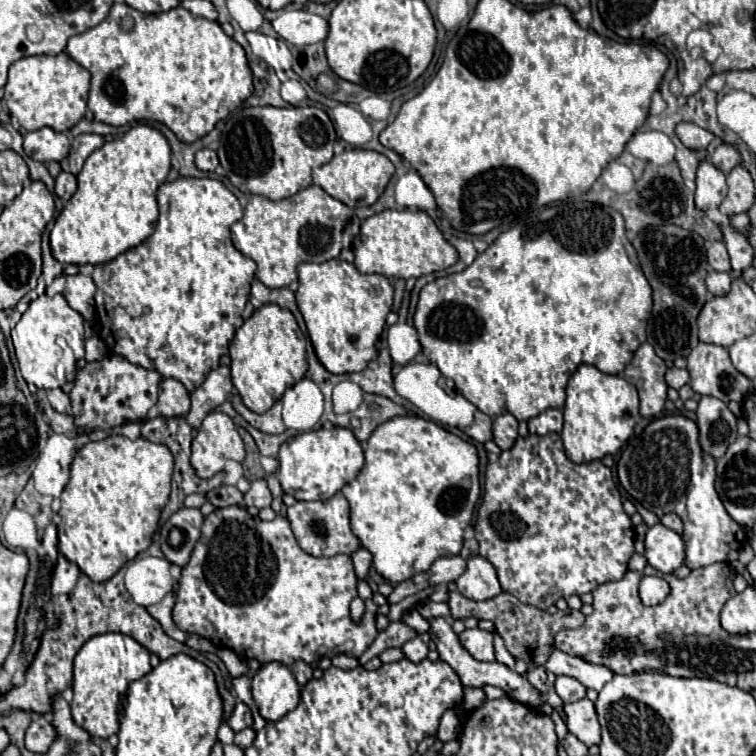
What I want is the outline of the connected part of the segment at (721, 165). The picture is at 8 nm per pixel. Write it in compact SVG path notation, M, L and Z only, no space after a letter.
M728 143L718 145L718 149L712 153L710 161L712 161L712 163L714 163L722 173L730 173L736 165L742 163L740 153L738 153L732 145L728 145Z

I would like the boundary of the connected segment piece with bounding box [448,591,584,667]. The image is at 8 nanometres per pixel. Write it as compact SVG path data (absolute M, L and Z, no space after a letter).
M454 591L450 593L450 615L454 619L468 619L468 617L476 617L476 619L488 619L496 625L500 637L504 639L504 645L506 649L520 661L526 661L530 667L536 667L536 665L544 665L548 655L550 655L550 649L552 649L552 643L554 643L554 635L560 631L560 629L574 629L574 627L580 627L584 623L584 615L580 611L574 611L574 609L566 609L566 611L558 611L554 615L550 615L548 611L542 611L534 605L524 605L520 603L514 595L510 593L500 593L488 601L472 601L468 597L464 597L462 593Z

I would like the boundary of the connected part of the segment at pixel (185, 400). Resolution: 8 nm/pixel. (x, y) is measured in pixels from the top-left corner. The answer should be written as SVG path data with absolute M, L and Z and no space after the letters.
M164 379L160 383L156 411L166 419L174 419L178 415L184 417L186 411L190 411L190 395L186 387L176 379Z

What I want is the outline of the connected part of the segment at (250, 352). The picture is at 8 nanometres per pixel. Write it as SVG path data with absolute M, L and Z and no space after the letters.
M272 303L256 309L236 331L230 341L230 359L232 383L238 389L242 403L254 413L268 411L282 397L282 393L298 383L308 371L304 333L290 311Z

